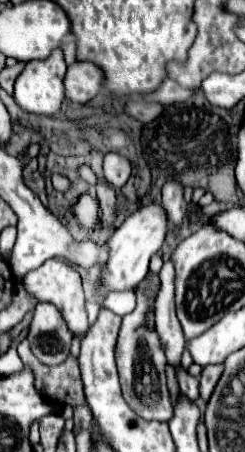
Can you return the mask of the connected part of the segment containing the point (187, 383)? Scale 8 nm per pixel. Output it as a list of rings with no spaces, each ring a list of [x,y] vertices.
[[[178,369],[176,377],[178,377],[180,391],[186,393],[192,401],[196,401],[198,399],[198,379],[192,377],[192,375],[188,375],[188,371],[184,371],[184,369]]]

